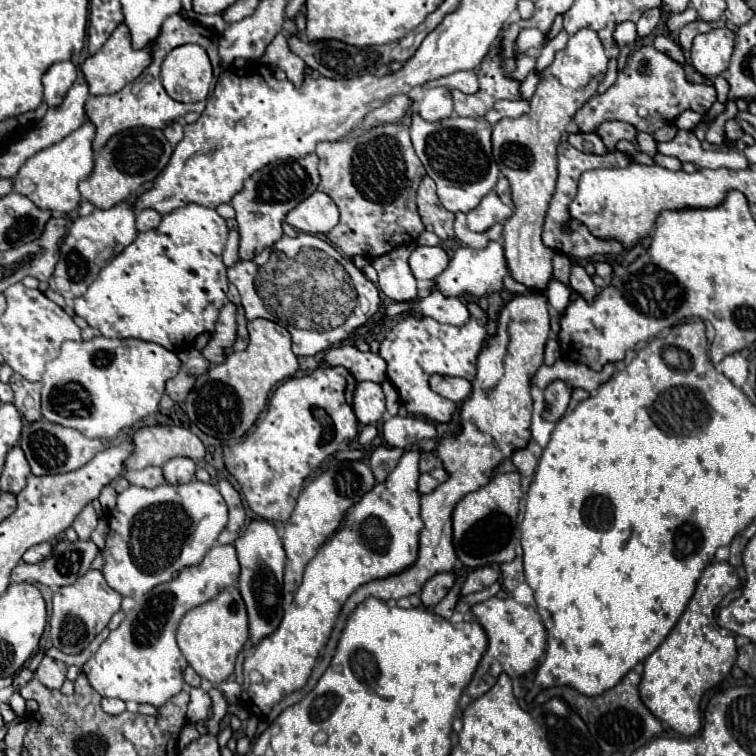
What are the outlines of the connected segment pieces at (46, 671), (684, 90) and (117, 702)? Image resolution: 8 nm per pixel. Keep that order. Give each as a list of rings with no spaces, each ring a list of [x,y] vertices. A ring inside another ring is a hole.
[[[43,657],[41,665],[37,667],[37,679],[49,689],[61,689],[67,675],[67,665],[63,661],[55,661],[51,657]]]
[[[643,45],[633,55],[629,55],[625,69],[621,69],[617,75],[617,81],[603,95],[593,95],[575,113],[573,121],[583,133],[595,131],[605,121],[625,121],[631,123],[637,131],[653,133],[659,127],[675,123],[677,115],[687,109],[705,113],[715,101],[715,87],[689,83],[683,65],[675,63],[671,57],[657,51],[655,47]]]
[[[103,699],[101,701],[101,707],[109,715],[119,715],[119,713],[125,711],[125,703],[121,699]]]

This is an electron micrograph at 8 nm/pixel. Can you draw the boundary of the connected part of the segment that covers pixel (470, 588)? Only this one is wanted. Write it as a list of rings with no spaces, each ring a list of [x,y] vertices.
[[[479,567],[479,569],[473,569],[463,587],[461,587],[461,595],[469,595],[469,593],[475,593],[475,591],[481,591],[485,587],[489,587],[491,583],[495,583],[499,579],[499,573],[493,571],[491,567]]]

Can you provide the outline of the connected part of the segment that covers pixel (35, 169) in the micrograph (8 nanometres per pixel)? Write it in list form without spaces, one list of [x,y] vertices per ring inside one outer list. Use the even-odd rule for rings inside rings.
[[[85,121],[79,129],[75,129],[71,135],[67,135],[59,143],[27,159],[13,179],[15,191],[29,197],[39,209],[71,213],[81,201],[81,195],[77,189],[79,181],[87,179],[93,171],[93,149],[91,149],[93,137],[95,137],[95,125]]]

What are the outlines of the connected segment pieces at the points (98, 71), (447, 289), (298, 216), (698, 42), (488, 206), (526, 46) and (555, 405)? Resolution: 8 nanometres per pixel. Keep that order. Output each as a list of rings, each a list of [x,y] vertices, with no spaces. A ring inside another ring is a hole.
[[[121,23],[111,37],[107,39],[107,43],[101,47],[101,51],[97,51],[95,55],[91,55],[83,65],[83,73],[85,73],[85,81],[89,83],[89,91],[91,95],[105,95],[105,93],[117,93],[121,91],[129,81],[137,79],[149,65],[151,65],[151,49],[153,49],[153,41],[147,43],[143,49],[133,49],[131,47],[131,35],[125,23]]]
[[[489,241],[485,249],[471,249],[471,247],[459,247],[455,255],[451,257],[447,269],[435,279],[433,289],[443,293],[443,297],[485,297],[491,293],[499,293],[503,289],[503,279],[509,275],[509,267],[505,261],[503,245],[499,241]]]
[[[315,191],[295,209],[291,209],[285,221],[297,231],[305,231],[311,235],[327,235],[339,223],[339,209],[329,195]]]
[[[727,27],[697,35],[691,47],[691,63],[705,77],[717,77],[729,67],[735,47],[735,33]]]
[[[489,191],[481,203],[467,213],[467,225],[471,231],[475,233],[483,233],[489,227],[493,227],[495,223],[503,223],[505,219],[509,219],[513,215],[513,209],[505,203],[501,203],[501,199],[497,197],[495,191]]]
[[[523,29],[523,31],[519,33],[519,37],[517,37],[519,53],[531,51],[531,47],[535,49],[535,45],[541,47],[541,45],[545,43],[545,37],[547,37],[547,33],[541,33],[539,29]],[[541,37],[543,37],[543,39],[541,39]]]
[[[553,381],[545,391],[545,411],[543,411],[543,419],[547,421],[557,421],[565,411],[567,411],[567,405],[569,405],[569,399],[571,399],[571,387],[563,381]]]

